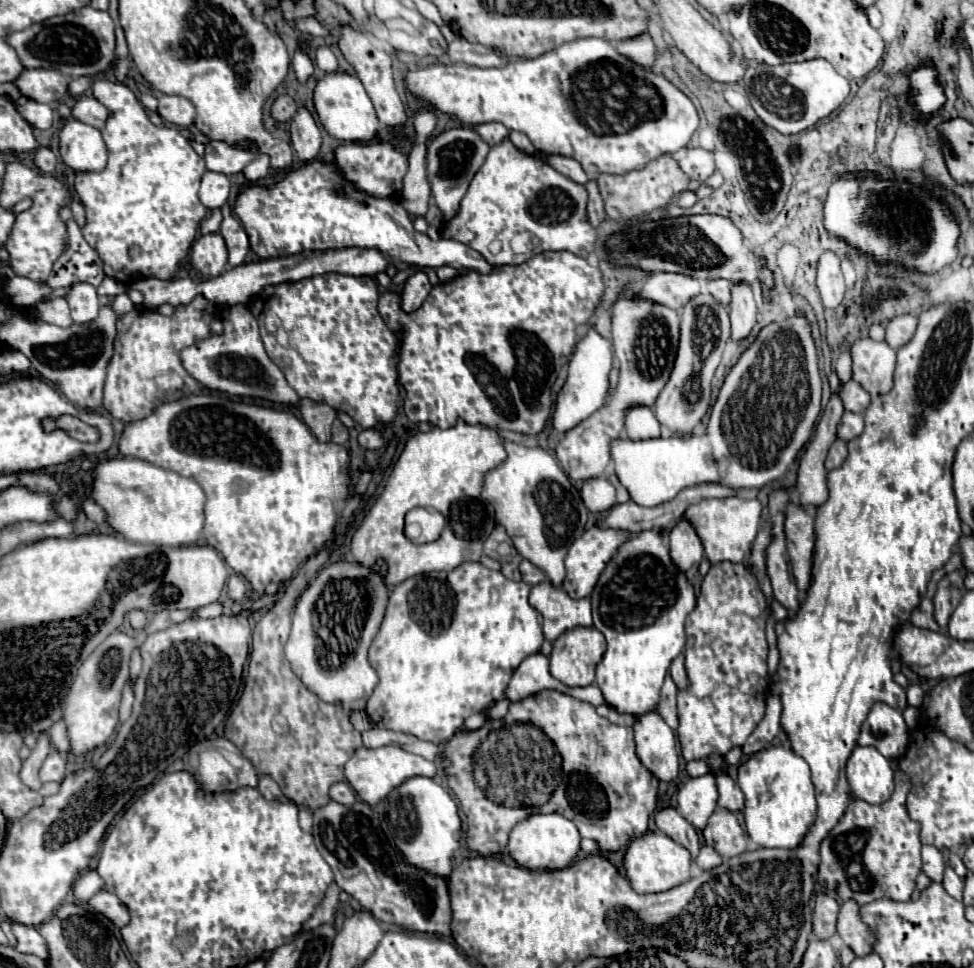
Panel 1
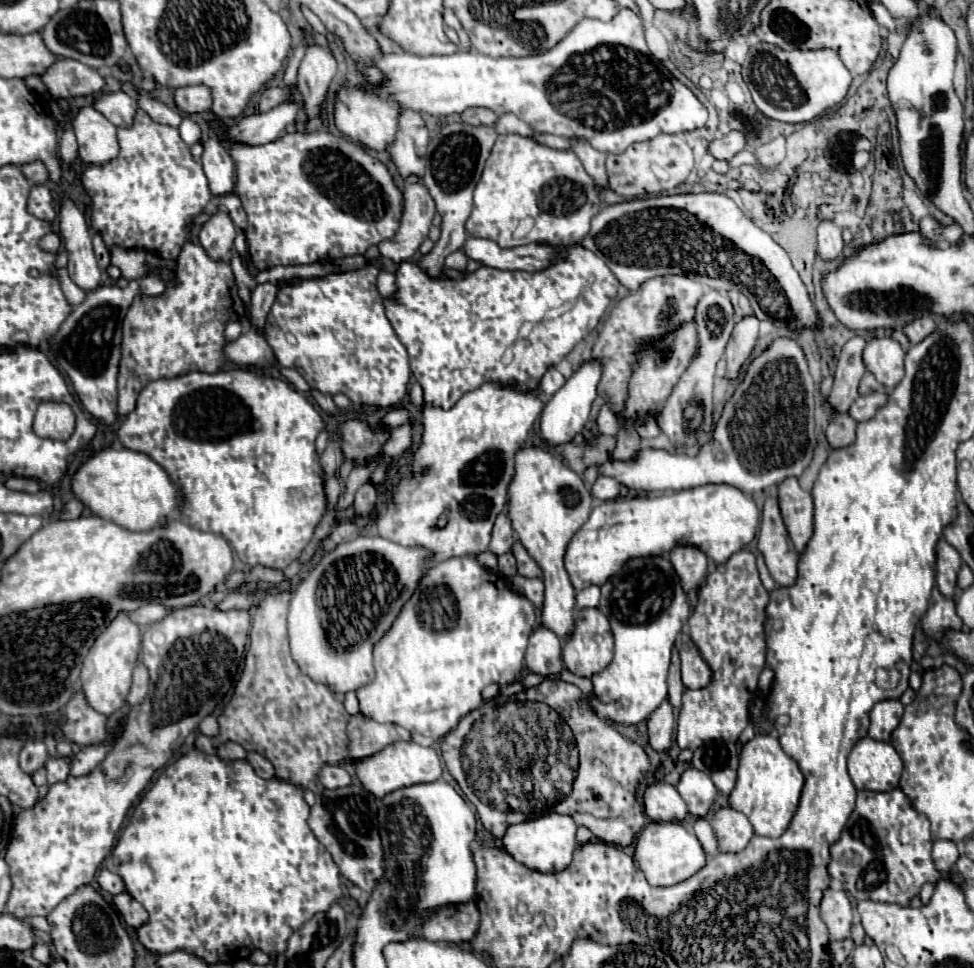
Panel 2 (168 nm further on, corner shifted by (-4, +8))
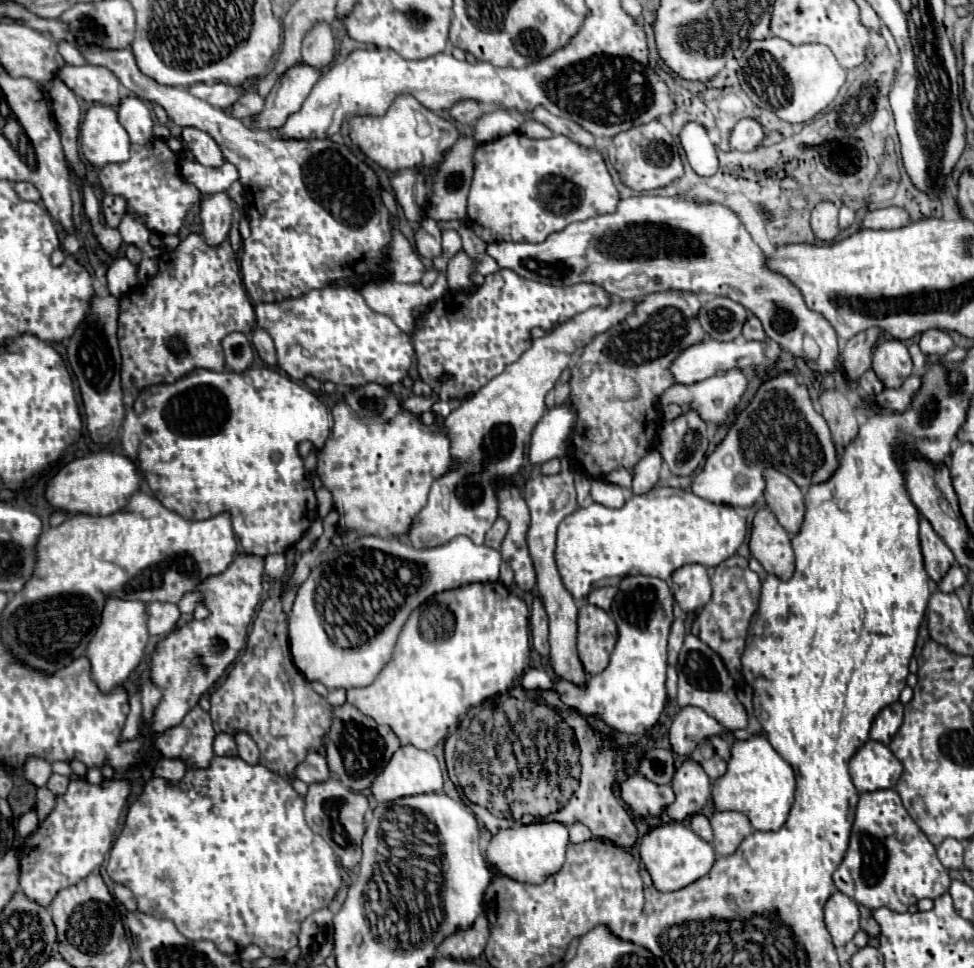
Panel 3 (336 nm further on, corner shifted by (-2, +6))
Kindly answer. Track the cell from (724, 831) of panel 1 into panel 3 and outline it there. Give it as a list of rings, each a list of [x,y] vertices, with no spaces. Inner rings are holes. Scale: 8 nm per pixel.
[[[714,812],[710,824],[714,830],[712,844],[720,856],[734,854],[740,842],[754,832],[750,820],[740,812]]]

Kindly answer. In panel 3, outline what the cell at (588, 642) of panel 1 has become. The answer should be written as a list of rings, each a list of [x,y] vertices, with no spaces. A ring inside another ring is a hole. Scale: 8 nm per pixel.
[[[586,604],[578,612],[578,654],[584,672],[594,676],[604,672],[616,644],[616,624],[598,606]]]

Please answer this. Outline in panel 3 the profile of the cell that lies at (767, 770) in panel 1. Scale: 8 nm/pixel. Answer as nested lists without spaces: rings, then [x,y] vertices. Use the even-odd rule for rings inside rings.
[[[752,736],[750,740],[736,740],[728,762],[728,772],[714,782],[714,806],[716,810],[736,810],[748,816],[754,830],[772,832],[784,826],[794,802],[794,770],[772,748],[766,736]]]

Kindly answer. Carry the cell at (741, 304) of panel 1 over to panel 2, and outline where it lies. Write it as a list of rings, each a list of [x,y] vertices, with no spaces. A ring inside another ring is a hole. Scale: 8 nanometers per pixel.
[[[750,316],[750,320],[740,320],[734,326],[730,342],[726,346],[726,378],[734,380],[740,376],[740,370],[746,366],[754,344],[758,340],[758,318]]]

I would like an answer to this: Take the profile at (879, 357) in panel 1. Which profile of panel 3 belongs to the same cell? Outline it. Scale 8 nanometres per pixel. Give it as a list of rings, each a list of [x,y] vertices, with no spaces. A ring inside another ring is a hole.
[[[884,340],[874,348],[872,370],[886,388],[900,386],[912,374],[912,360],[908,348],[900,340]]]

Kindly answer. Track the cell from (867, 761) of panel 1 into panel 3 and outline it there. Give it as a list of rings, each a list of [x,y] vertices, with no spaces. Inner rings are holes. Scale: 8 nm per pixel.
[[[868,740],[850,760],[850,776],[858,792],[894,788],[902,776],[902,762],[888,746]]]

